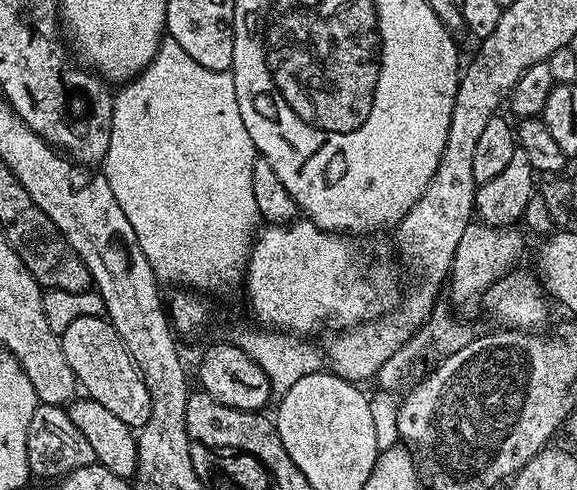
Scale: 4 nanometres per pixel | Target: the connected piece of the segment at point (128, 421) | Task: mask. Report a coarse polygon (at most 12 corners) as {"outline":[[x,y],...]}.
{"outline":[[106,318],[61,333],[78,386],[129,428],[149,389]]}

